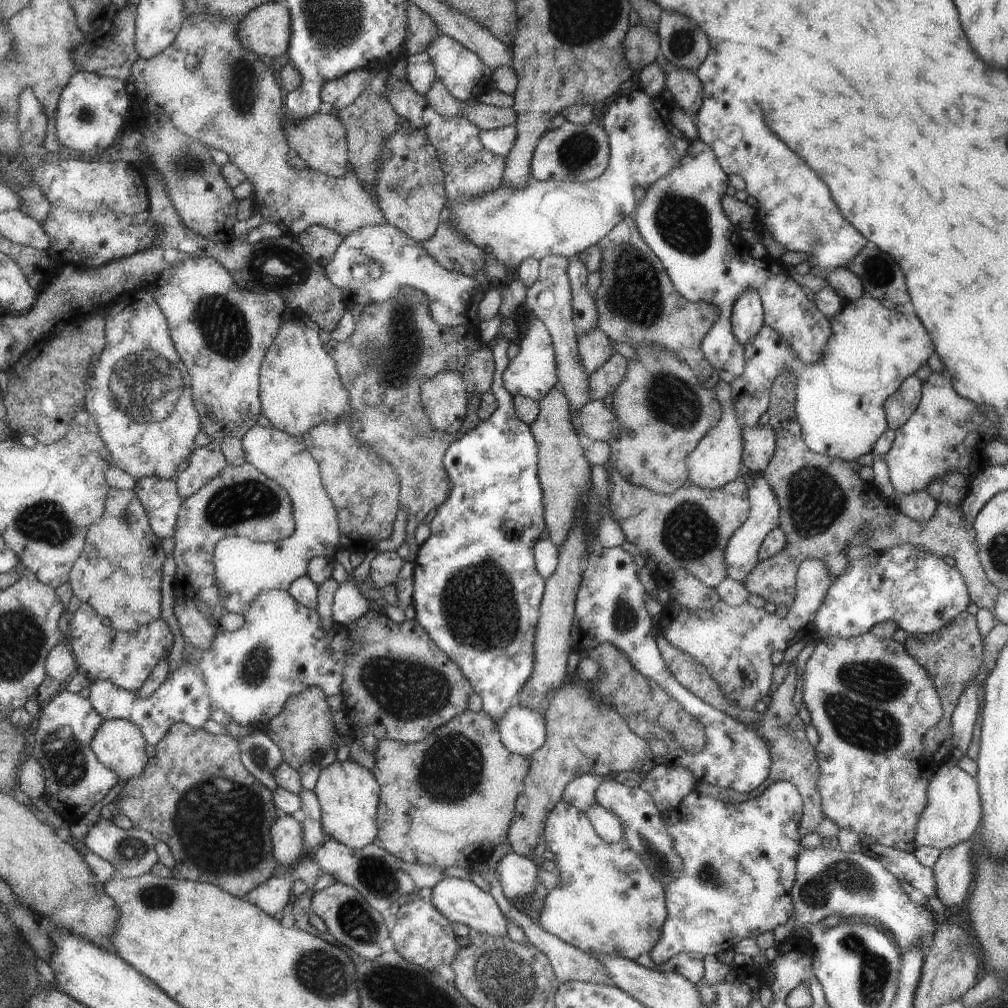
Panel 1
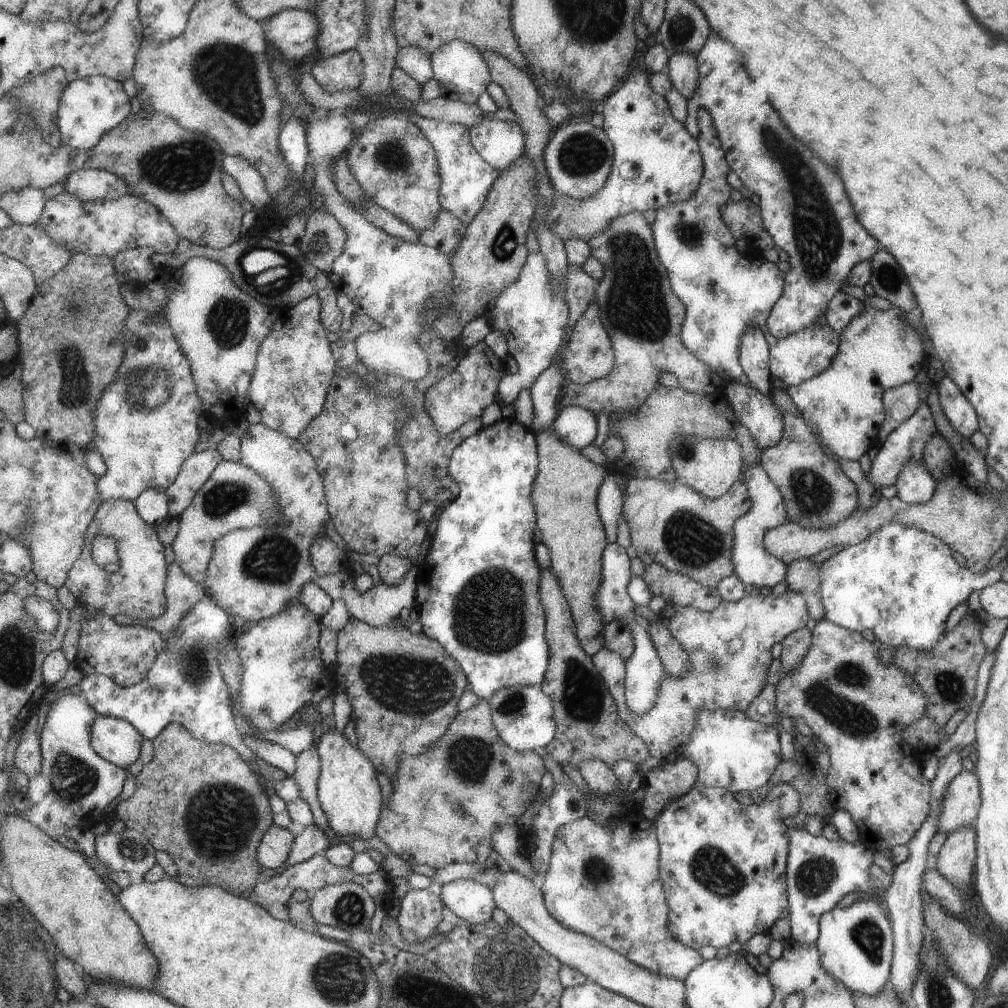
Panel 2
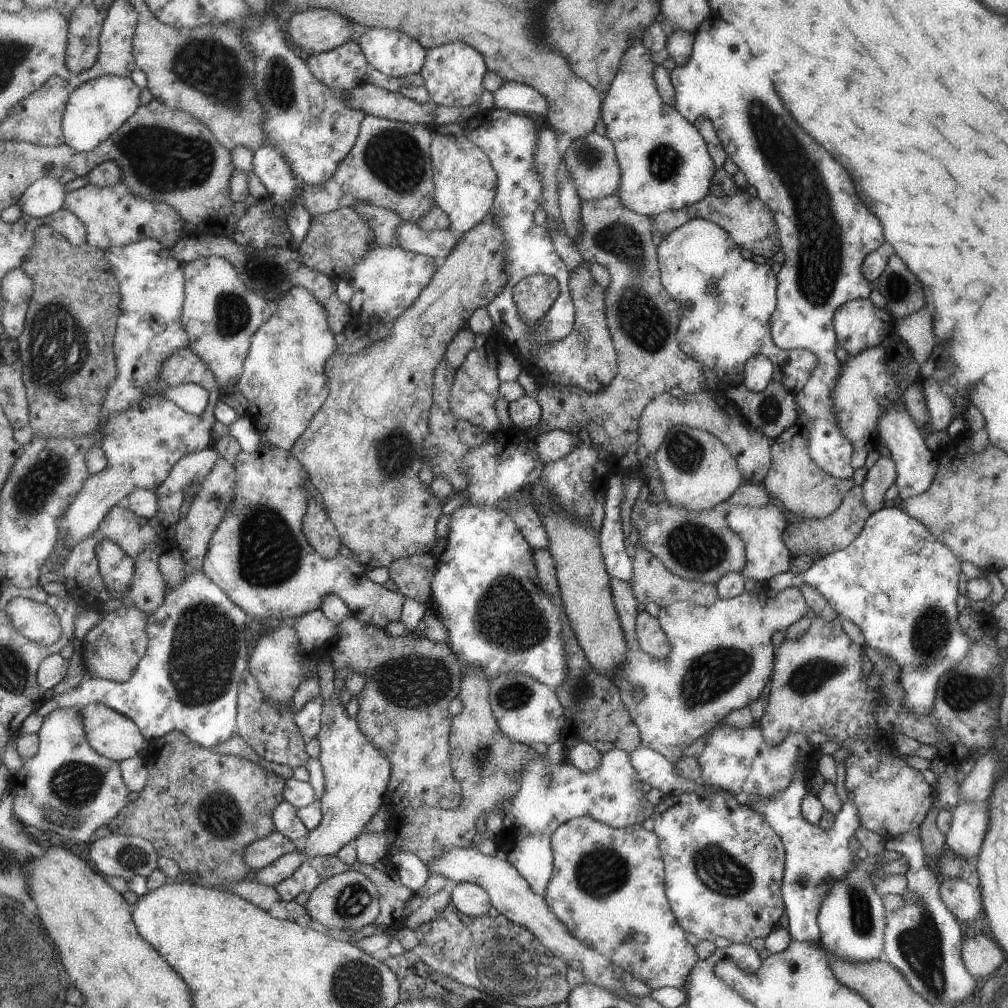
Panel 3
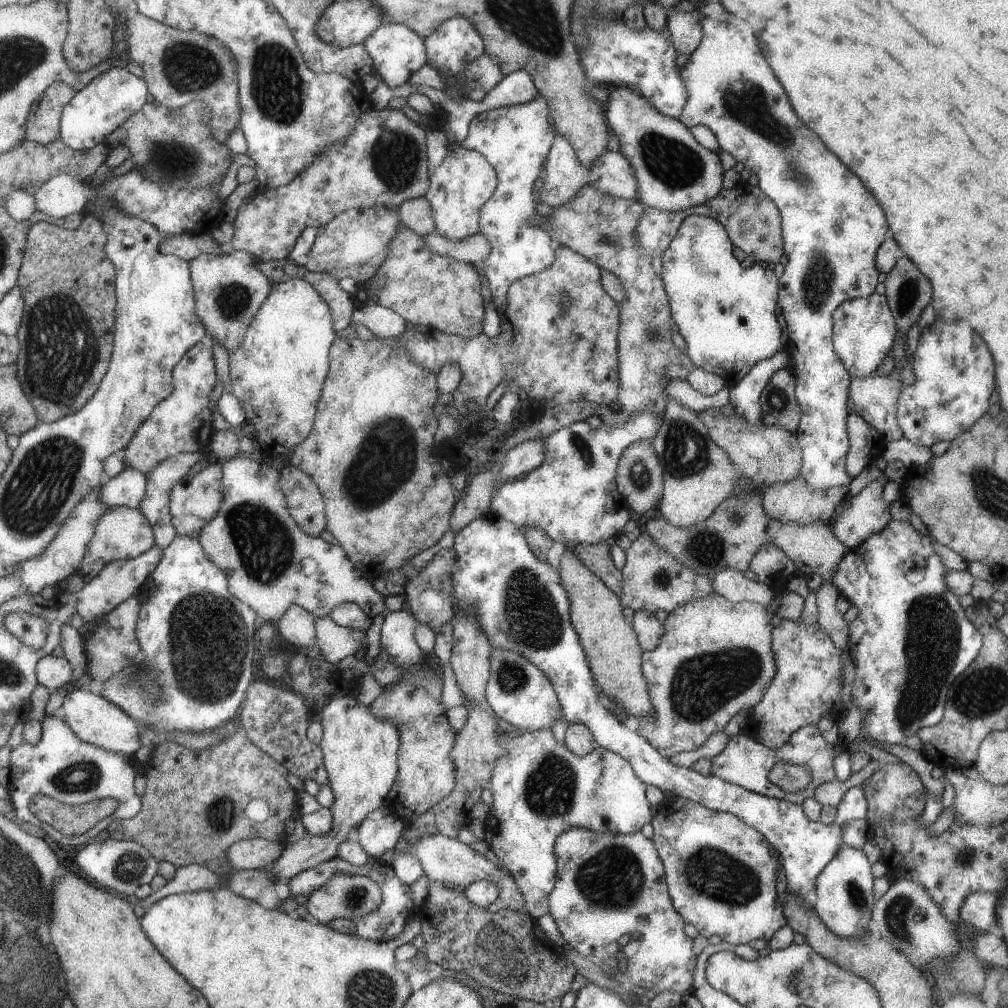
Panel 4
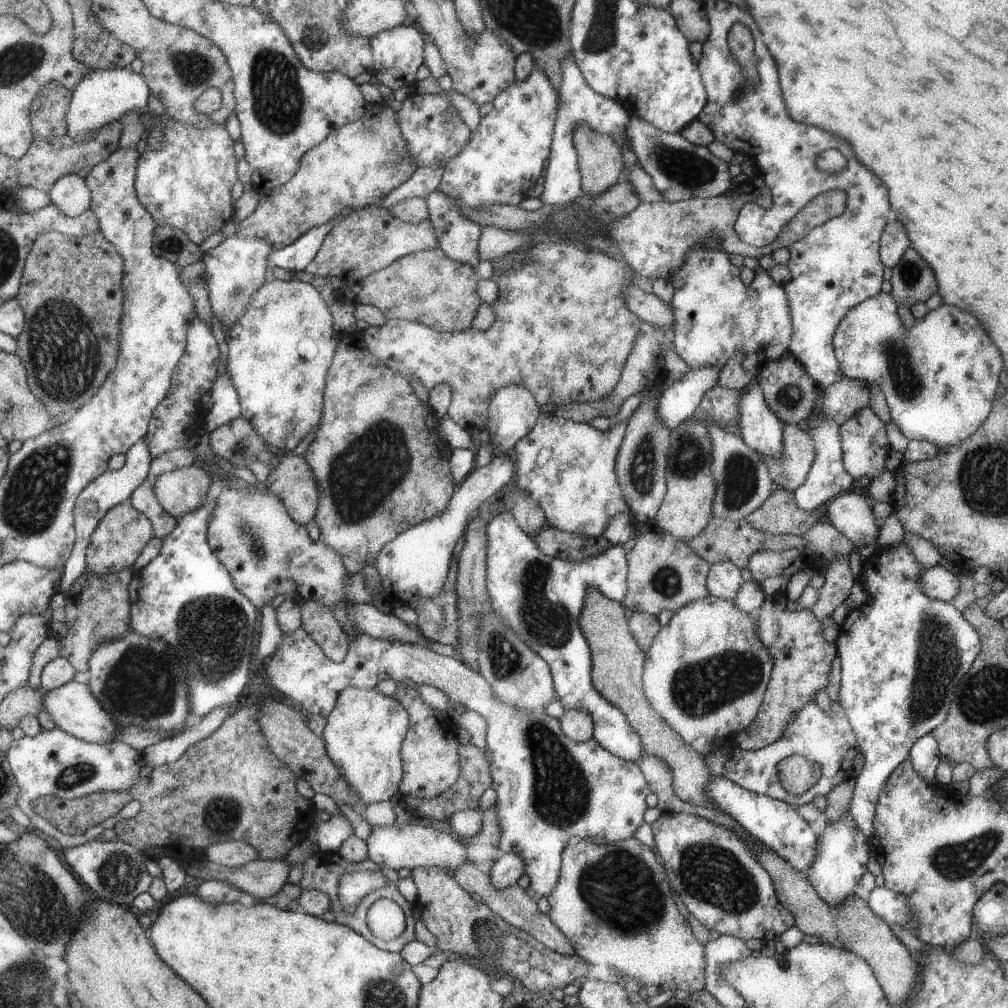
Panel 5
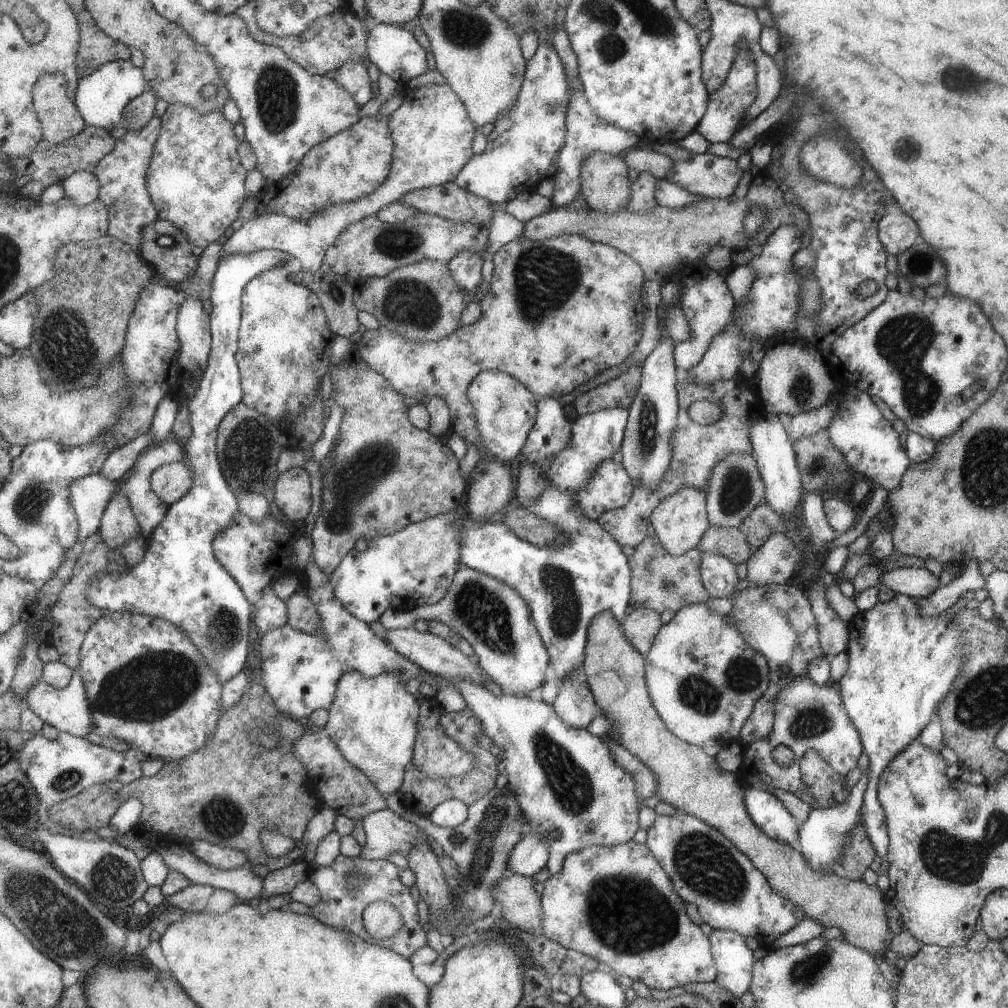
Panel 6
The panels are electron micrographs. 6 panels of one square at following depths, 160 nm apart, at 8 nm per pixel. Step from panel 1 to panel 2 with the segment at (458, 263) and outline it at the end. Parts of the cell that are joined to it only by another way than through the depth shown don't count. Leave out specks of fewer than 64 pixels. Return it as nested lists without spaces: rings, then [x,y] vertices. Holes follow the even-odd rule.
[[[441,211],[438,214],[438,218],[435,219],[435,222],[428,229],[418,232],[418,242],[422,245],[437,249],[450,257],[456,250],[460,239],[463,238],[465,229],[466,225],[461,223],[454,214],[451,214],[449,211]]]

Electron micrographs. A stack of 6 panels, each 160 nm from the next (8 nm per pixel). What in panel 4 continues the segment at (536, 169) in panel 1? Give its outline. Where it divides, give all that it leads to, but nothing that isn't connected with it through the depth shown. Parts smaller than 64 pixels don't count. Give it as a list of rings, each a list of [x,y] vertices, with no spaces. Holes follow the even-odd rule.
[[[603,151],[587,170],[587,184],[600,193],[619,199],[635,199],[637,178],[626,157],[619,152]]]

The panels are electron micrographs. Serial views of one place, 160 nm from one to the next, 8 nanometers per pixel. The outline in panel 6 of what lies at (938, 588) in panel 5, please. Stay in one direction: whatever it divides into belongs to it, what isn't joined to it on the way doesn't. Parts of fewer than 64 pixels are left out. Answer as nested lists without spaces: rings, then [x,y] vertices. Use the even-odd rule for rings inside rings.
[[[897,567],[890,572],[882,570],[879,583],[891,589],[894,594],[916,599],[929,596],[942,586],[938,578],[924,567]]]

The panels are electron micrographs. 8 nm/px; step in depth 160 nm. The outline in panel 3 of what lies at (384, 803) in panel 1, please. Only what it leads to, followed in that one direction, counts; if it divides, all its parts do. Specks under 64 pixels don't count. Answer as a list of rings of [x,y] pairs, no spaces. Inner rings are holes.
[[[460,662],[462,669],[461,690],[457,697],[462,702],[462,709],[458,715],[453,716],[450,724],[450,767],[453,778],[460,784],[462,789],[462,802],[456,809],[435,808],[407,808],[396,816],[391,816],[386,824],[385,836],[389,853],[393,851],[405,851],[414,854],[428,867],[436,858],[446,853],[450,848],[470,847],[470,840],[474,838],[475,822],[483,819],[484,822],[491,814],[499,813],[501,816],[502,802],[510,799],[518,790],[518,774],[526,767],[528,761],[536,756],[535,749],[530,746],[513,742],[505,736],[498,727],[497,720],[490,708],[489,678],[482,673],[482,669],[472,667],[468,663]]]

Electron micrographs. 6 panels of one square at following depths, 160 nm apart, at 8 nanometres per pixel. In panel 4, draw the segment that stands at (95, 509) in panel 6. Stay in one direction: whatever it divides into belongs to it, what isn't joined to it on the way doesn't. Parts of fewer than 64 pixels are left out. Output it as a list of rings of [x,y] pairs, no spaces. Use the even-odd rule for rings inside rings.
[[[125,467],[117,476],[101,486],[101,500],[109,507],[126,506],[139,509],[146,495],[148,476],[137,469]]]

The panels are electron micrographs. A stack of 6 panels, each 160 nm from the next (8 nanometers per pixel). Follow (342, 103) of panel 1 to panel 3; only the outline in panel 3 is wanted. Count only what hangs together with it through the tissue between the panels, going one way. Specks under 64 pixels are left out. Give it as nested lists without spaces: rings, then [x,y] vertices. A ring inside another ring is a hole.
[[[351,40],[330,51],[307,52],[306,64],[315,79],[339,91],[348,91],[360,85],[369,67],[361,46]]]

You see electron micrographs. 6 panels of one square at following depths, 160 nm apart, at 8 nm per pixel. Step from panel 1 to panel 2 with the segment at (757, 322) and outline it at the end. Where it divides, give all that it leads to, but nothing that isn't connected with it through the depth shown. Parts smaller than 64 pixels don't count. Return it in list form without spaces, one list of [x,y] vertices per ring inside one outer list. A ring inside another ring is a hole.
[[[751,327],[741,338],[738,360],[742,365],[745,382],[765,396],[770,394],[769,359],[770,353],[764,334],[757,327]]]

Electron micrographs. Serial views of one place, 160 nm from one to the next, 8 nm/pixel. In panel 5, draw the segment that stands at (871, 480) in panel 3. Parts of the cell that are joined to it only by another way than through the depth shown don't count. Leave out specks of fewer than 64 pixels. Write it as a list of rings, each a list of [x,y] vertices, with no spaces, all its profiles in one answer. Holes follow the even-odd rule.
[[[847,490],[845,494],[839,494],[831,500],[824,514],[824,519],[834,525],[843,536],[849,538],[857,551],[877,542],[880,526],[877,525],[877,518],[873,516],[873,504],[870,502],[871,498]]]

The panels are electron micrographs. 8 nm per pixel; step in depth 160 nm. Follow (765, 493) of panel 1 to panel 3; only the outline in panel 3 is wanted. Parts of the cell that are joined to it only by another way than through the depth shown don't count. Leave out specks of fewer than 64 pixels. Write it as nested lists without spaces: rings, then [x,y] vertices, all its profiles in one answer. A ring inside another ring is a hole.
[[[773,501],[761,508],[738,506],[730,508],[726,514],[726,523],[740,536],[745,545],[746,564],[741,573],[745,579],[753,578],[757,582],[767,582],[773,575],[784,573],[789,568],[791,554],[780,534],[784,531],[790,516]]]

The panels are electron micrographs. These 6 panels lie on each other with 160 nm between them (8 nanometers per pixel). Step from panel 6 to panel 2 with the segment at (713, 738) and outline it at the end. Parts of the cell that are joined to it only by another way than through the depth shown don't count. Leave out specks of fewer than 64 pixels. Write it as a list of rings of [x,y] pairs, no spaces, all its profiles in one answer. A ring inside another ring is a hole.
[[[789,590],[777,598],[770,591],[762,591],[757,595],[745,594],[735,602],[720,600],[710,611],[667,602],[659,612],[659,620],[686,650],[690,669],[681,677],[665,674],[656,703],[645,714],[631,712],[625,703],[626,662],[605,648],[594,652],[591,658],[613,697],[618,717],[643,741],[650,756],[660,764],[682,758],[683,745],[693,731],[697,712],[723,709],[743,713],[765,687],[767,666],[771,664],[769,648],[790,632],[812,623],[805,597]]]

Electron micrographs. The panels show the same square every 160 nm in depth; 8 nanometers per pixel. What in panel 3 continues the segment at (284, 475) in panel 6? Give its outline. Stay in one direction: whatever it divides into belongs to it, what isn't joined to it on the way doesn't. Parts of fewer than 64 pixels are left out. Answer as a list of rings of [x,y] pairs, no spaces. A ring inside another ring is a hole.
[[[312,497],[303,513],[302,531],[311,548],[314,548],[320,557],[330,559],[338,553],[341,544],[334,521],[326,515],[325,510],[321,510]]]

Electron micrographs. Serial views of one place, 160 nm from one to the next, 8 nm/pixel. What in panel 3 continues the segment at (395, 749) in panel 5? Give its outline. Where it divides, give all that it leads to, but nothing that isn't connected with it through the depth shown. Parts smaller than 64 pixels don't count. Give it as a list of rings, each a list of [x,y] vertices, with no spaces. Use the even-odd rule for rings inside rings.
[[[319,653],[316,672],[322,709],[320,729],[316,738],[320,746],[317,756],[322,768],[323,793],[318,799],[322,814],[319,824],[301,840],[301,851],[307,859],[311,857],[335,855],[349,842],[353,842],[369,825],[369,820],[385,801],[384,795],[392,770],[389,758],[370,743],[369,738],[359,730],[359,724],[350,718],[333,693],[334,668]]]

